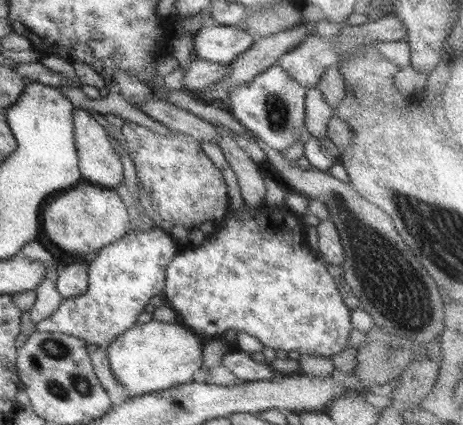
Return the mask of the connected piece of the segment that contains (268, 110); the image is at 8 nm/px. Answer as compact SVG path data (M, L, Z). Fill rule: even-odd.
M280 63L273 64L249 83L231 88L224 107L243 127L280 152L293 147L293 144L301 139L301 133L307 132L306 89L291 79Z

